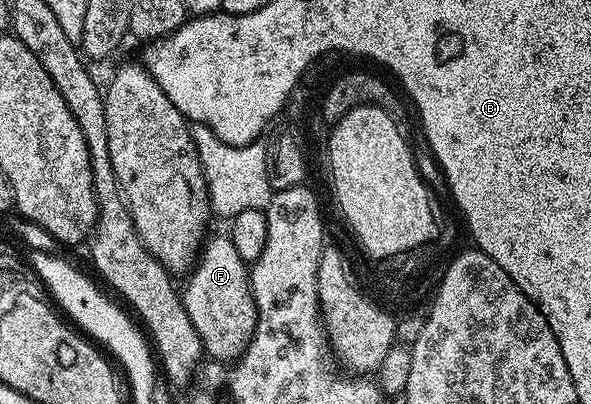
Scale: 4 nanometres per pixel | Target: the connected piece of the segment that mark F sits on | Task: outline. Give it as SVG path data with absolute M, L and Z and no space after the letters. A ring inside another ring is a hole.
M230 235L213 236L204 243L193 267L186 273L187 285L182 285L181 295L189 322L193 322L193 330L197 330L203 343L204 353L212 360L234 362L253 338L257 310L251 293L248 261L237 254Z

